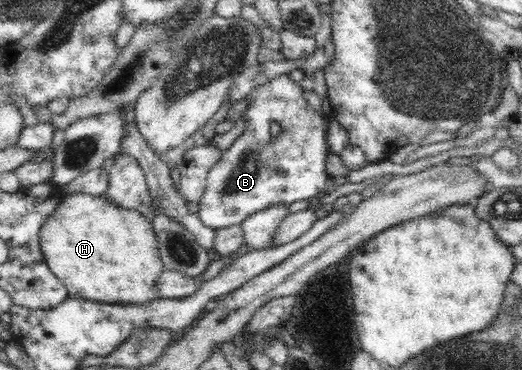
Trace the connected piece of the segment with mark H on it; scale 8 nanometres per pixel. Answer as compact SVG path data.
M103 195L62 196L57 210L42 224L40 245L51 272L67 287L69 298L117 305L161 299L156 284L166 268L151 221L135 210L115 207Z

